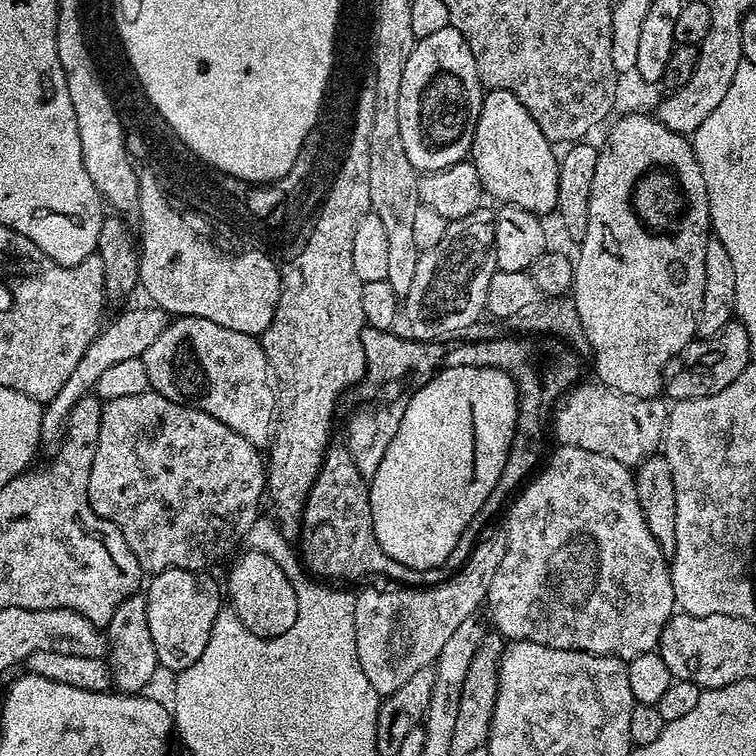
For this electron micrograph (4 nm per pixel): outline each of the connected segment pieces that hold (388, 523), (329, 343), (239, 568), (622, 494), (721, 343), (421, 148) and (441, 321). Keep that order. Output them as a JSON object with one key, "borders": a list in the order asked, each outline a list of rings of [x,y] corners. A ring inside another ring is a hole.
{"borders":[[[[463,362],[457,368],[444,366],[439,369],[431,378],[425,379],[424,384],[408,402],[403,405],[401,414],[401,425],[398,426],[397,433],[386,448],[381,462],[374,470],[374,474],[367,481],[368,485],[368,507],[367,515],[370,517],[372,533],[377,539],[378,546],[394,562],[400,562],[402,566],[412,567],[416,571],[430,571],[432,569],[443,569],[443,564],[447,565],[452,558],[454,546],[458,546],[458,538],[470,526],[473,520],[477,519],[486,502],[490,498],[490,490],[498,484],[498,478],[502,478],[502,470],[506,466],[506,458],[510,454],[510,446],[516,439],[516,423],[520,413],[520,402],[516,395],[516,383],[512,381],[512,376],[497,368],[479,368],[470,362]]],[[[346,172],[337,181],[336,189],[332,192],[332,206],[328,206],[332,208],[332,212],[324,214],[323,220],[320,220],[307,252],[297,251],[293,255],[293,260],[280,268],[280,297],[276,313],[268,329],[259,337],[271,375],[278,385],[279,423],[275,425],[274,435],[267,449],[269,452],[266,452],[266,496],[267,499],[272,499],[271,511],[276,523],[280,525],[282,534],[286,534],[286,538],[291,541],[299,537],[300,519],[304,513],[306,498],[310,494],[310,486],[314,486],[314,478],[318,478],[318,470],[328,450],[328,435],[332,432],[332,415],[336,412],[336,399],[340,400],[348,389],[360,383],[366,366],[360,337],[365,327],[362,314],[362,284],[358,274],[354,274],[354,256],[349,249],[351,241],[354,240],[352,228],[355,228],[358,220],[370,210],[370,188],[364,188],[364,180],[370,178],[356,178],[356,174],[358,172]],[[332,214],[338,216],[338,226],[336,220],[332,220],[330,232],[328,216]]],[[[245,551],[245,556],[236,560],[236,565],[228,572],[228,588],[226,584],[226,596],[230,599],[230,607],[236,611],[236,616],[256,636],[281,636],[294,626],[294,618],[298,618],[298,598],[294,594],[294,586],[291,585],[286,574],[282,574],[282,566],[274,562],[264,552]]],[[[560,446],[555,450],[557,452],[552,457],[549,455],[543,461],[539,471],[519,489],[518,495],[507,509],[509,512],[508,525],[506,525],[508,534],[506,554],[502,557],[498,571],[494,573],[494,582],[490,582],[486,601],[486,612],[488,608],[489,614],[492,615],[491,627],[501,636],[512,640],[538,642],[554,650],[578,650],[579,652],[593,652],[599,656],[616,656],[625,662],[638,658],[638,654],[657,651],[662,630],[666,622],[674,615],[676,599],[674,598],[670,560],[662,554],[658,542],[654,542],[654,534],[650,534],[650,526],[646,526],[646,518],[638,502],[633,469],[606,454],[594,454],[594,450],[582,450],[578,446]]],[[[733,322],[714,336],[693,339],[683,353],[684,369],[677,376],[669,375],[666,380],[666,396],[669,401],[689,400],[690,398],[706,398],[710,394],[718,394],[718,390],[726,390],[746,366],[753,363],[754,353],[750,350],[750,334],[746,334],[746,326]]],[[[449,26],[417,40],[402,73],[402,94],[398,94],[402,146],[417,173],[446,170],[469,159],[484,94],[474,54],[456,28]]],[[[482,206],[474,210],[474,214],[466,214],[466,218],[451,221],[446,234],[442,234],[442,242],[438,242],[438,246],[421,251],[418,270],[410,286],[410,294],[402,300],[402,316],[403,319],[408,319],[407,331],[417,340],[443,341],[445,339],[443,336],[464,332],[480,315],[482,317],[485,315],[486,290],[490,290],[490,278],[494,278],[498,270],[494,250],[495,225],[496,217],[493,209]]]]}

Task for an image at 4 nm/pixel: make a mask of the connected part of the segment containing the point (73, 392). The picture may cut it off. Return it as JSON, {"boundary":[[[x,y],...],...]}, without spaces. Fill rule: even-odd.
{"boundary":[[[155,306],[148,308],[128,308],[112,325],[101,327],[100,333],[86,346],[86,354],[82,354],[82,359],[78,361],[78,366],[74,366],[74,371],[70,373],[70,378],[66,378],[66,386],[54,394],[44,405],[42,414],[42,426],[40,427],[41,445],[49,450],[55,449],[62,439],[62,433],[68,426],[68,415],[80,399],[89,395],[95,389],[98,378],[109,366],[114,366],[114,362],[126,362],[126,358],[135,356],[143,357],[144,351],[166,330],[170,323],[169,313]]]}

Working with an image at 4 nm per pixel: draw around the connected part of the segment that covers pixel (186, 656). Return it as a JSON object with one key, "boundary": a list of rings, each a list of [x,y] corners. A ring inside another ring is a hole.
{"boundary":[[[168,568],[157,572],[146,589],[146,618],[150,626],[150,638],[154,642],[156,662],[161,669],[169,668],[172,674],[186,670],[198,662],[206,642],[210,642],[210,630],[214,630],[214,618],[222,607],[222,588],[207,571],[191,572],[181,568]]]}

